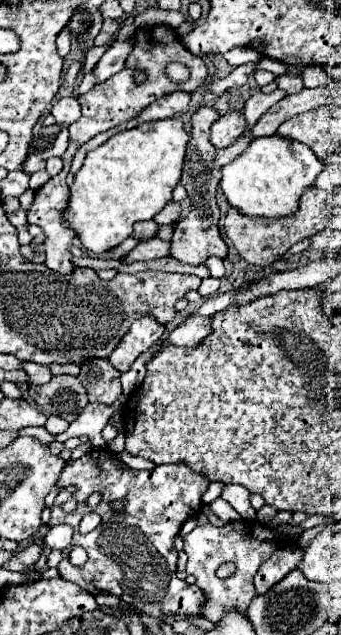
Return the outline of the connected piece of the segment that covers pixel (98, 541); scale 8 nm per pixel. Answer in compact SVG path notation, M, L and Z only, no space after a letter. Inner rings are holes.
M93 449L77 461L69 461L59 477L59 487L75 485L77 491L61 491L51 509L51 525L67 523L73 529L79 527L79 521L85 513L95 511L101 515L101 525L87 535L75 531L71 547L63 549L63 561L59 563L57 571L65 581L77 583L91 595L117 595L121 603L129 605L133 611L151 617L165 617L165 615L183 615L183 617L197 617L201 615L201 605L205 601L203 591L197 585L187 585L185 581L177 579L177 551L173 541L181 529L181 525L199 515L203 503L201 495L209 487L209 481L189 471L185 463L175 465L157 465L153 471L135 471L127 469L121 471L117 467L117 457L107 449ZM91 493L101 495L101 503L91 509L87 499ZM69 497L79 501L73 513L63 513L61 503ZM123 499L127 503L125 511L115 515L111 513L111 503ZM81 545L89 559L85 565L75 567L69 561L71 549Z

